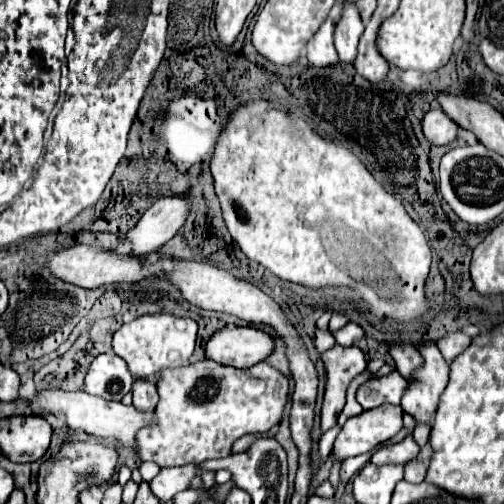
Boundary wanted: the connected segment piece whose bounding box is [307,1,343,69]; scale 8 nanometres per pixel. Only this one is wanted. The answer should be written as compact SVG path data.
M335 3L329 17L325 19L325 23L321 25L321 29L315 33L313 41L309 41L307 45L307 59L311 67L331 67L337 65L337 51L333 45L333 33L335 33L335 23L341 19L341 11L343 11L343 3Z

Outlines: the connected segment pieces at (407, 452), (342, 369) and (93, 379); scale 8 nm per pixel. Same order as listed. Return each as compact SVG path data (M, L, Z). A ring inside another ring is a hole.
M405 437L401 443L391 445L391 447L383 447L377 453L373 453L371 463L373 465L405 465L407 461L415 459L419 453L417 443L413 441L413 437Z
M335 345L333 349L325 351L321 359L327 369L327 385L319 429L321 433L325 433L337 425L337 417L345 407L347 387L359 373L365 371L367 361L359 347L341 347L341 345Z
M103 353L91 363L83 391L111 401L121 401L121 397L131 391L131 385L133 377L127 371L125 361L121 361L115 353Z

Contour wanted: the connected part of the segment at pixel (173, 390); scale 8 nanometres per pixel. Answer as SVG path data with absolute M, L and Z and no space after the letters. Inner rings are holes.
M203 359L181 369L165 369L165 373L157 377L157 389L157 421L137 433L137 457L141 461L155 461L159 467L175 467L229 457L231 447L239 437L269 431L279 425L289 397L289 379L269 363L257 363L247 371L241 371L237 367ZM249 371L257 377L261 375L259 379L265 379L267 383L271 381L271 387L267 385L267 391L259 397L249 397L243 391Z

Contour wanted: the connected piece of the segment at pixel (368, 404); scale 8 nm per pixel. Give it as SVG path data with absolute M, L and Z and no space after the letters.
M391 371L385 377L371 379L371 381L363 383L357 389L357 401L361 403L363 409L373 409L373 407L379 407L383 403L399 405L403 393L407 391L407 385L409 383L401 377L401 373Z

